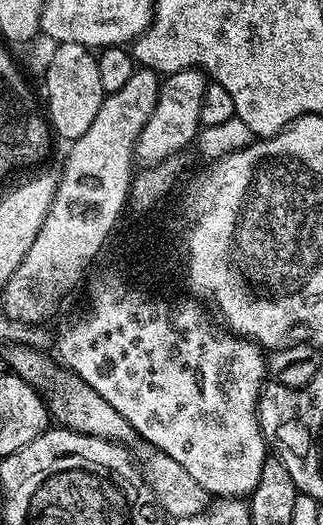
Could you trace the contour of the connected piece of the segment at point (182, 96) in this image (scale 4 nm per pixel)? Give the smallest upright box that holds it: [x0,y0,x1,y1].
[134,68,207,165]

